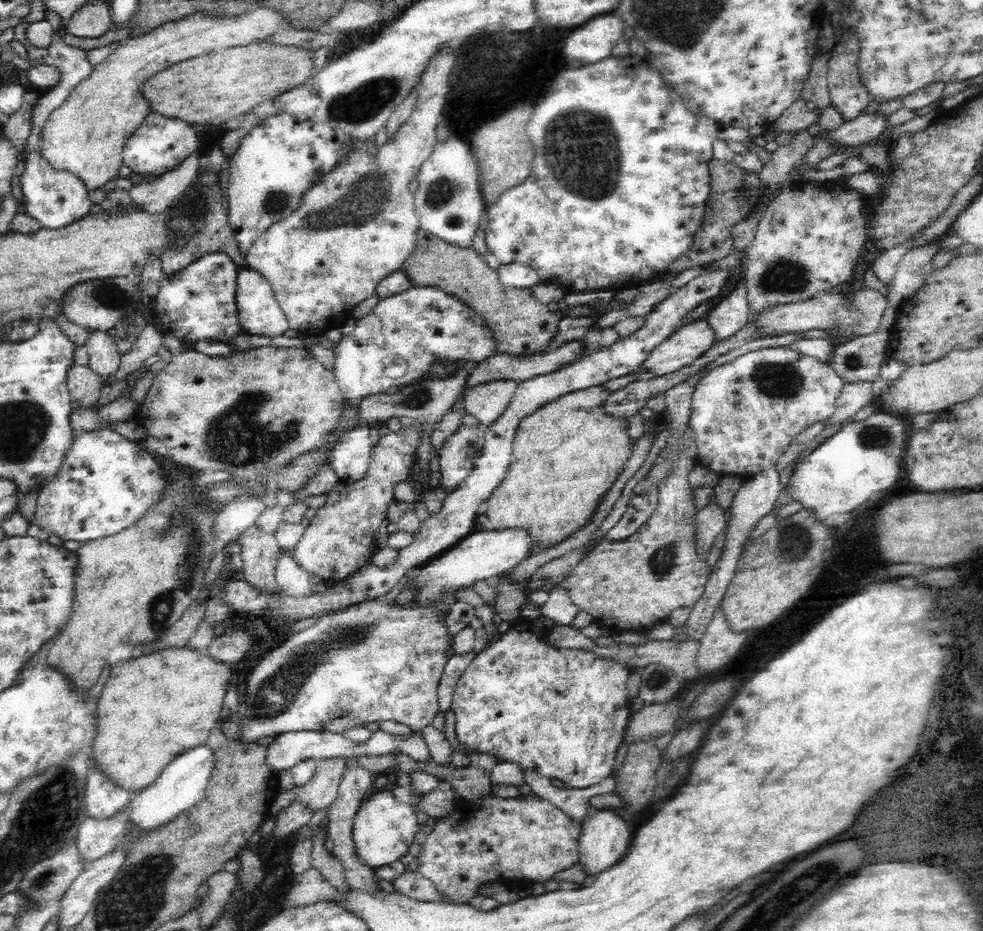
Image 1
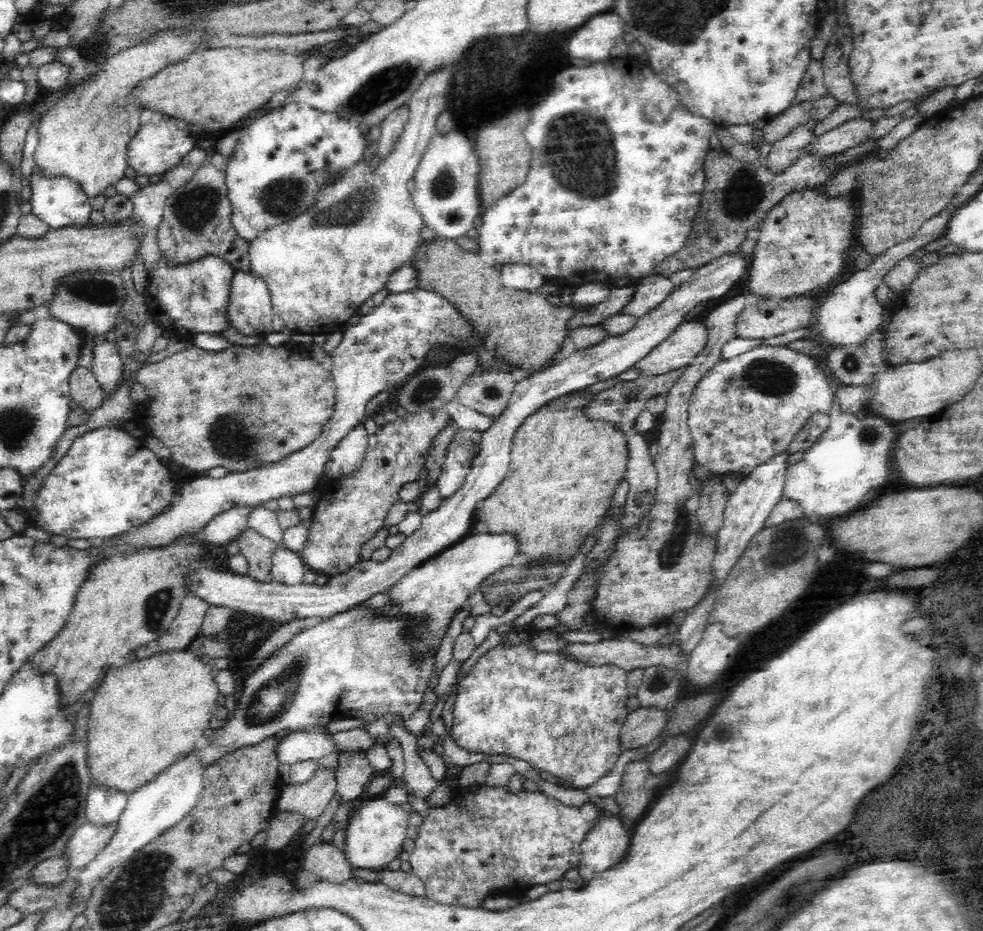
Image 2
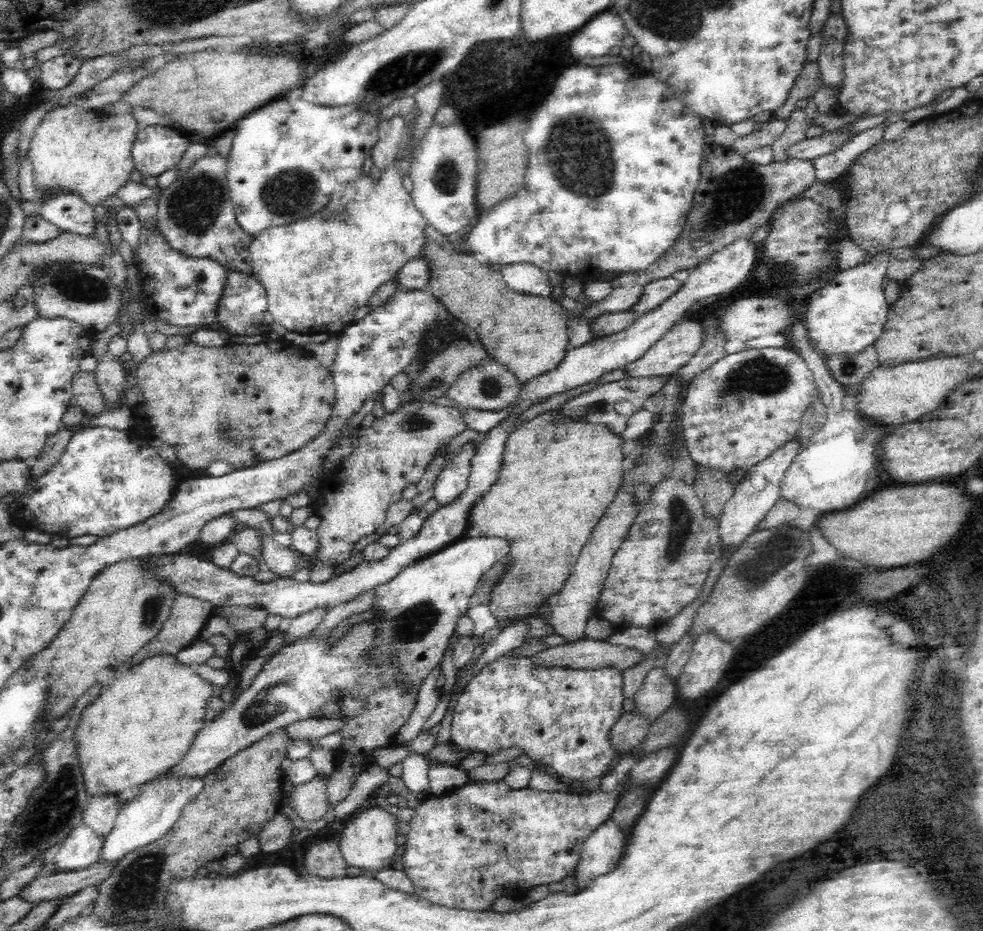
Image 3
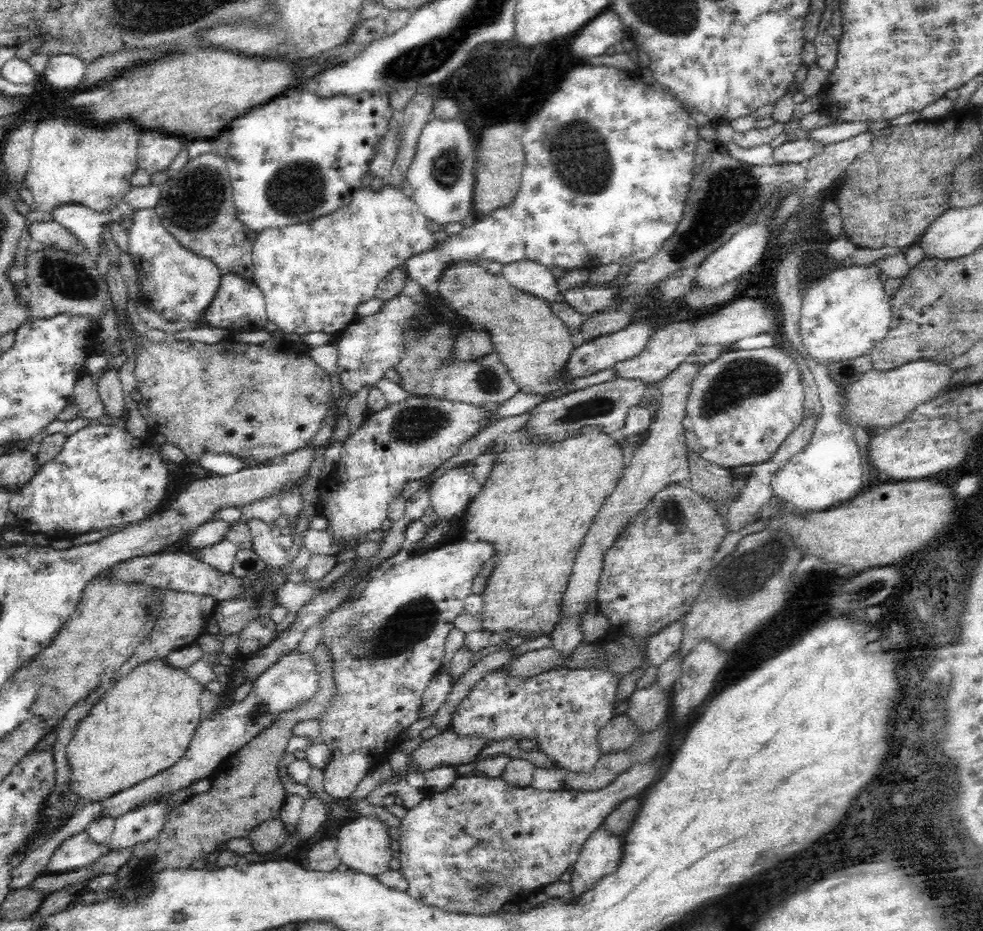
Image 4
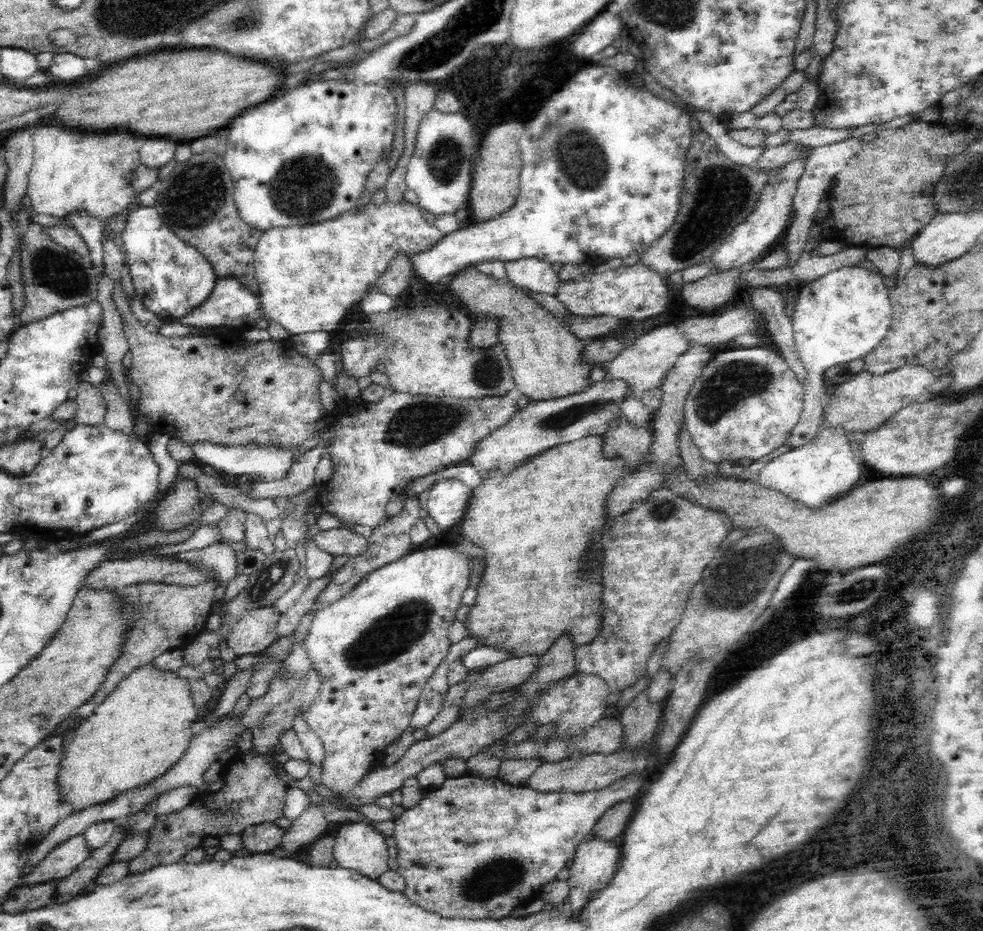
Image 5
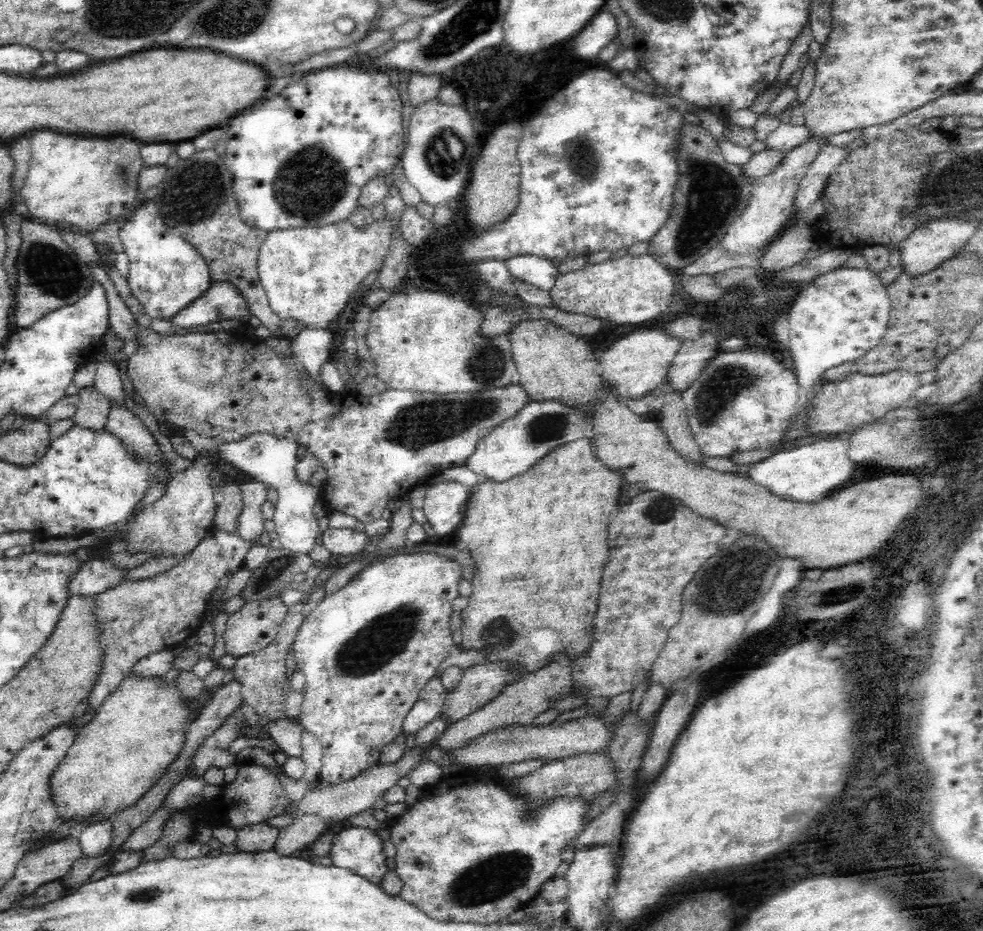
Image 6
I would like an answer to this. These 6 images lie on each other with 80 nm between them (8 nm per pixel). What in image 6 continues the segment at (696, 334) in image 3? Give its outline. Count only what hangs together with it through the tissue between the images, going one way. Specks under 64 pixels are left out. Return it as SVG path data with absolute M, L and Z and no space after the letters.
M638 330L638 332L632 332L610 345L599 358L598 366L601 378L605 384L612 387L613 392L615 392L620 400L644 399L646 392L654 390L654 388L664 382L672 360L682 342L683 340L681 338L666 335L662 330Z

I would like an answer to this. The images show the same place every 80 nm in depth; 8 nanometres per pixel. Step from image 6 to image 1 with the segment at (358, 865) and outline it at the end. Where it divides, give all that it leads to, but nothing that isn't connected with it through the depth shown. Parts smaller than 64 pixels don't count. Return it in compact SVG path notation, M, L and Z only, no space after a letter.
M391 787L367 796L360 805L352 826L353 852L360 863L379 867L400 860L408 854L418 832L418 818L413 803L401 803L392 795Z

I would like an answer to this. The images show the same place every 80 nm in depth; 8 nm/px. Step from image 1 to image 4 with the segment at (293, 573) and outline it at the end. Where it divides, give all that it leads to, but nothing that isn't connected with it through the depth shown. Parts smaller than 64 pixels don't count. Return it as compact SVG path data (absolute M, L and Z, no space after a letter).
M252 519L247 520L252 533L252 548L270 568L278 569L289 564L288 551L279 545L270 533L271 524Z

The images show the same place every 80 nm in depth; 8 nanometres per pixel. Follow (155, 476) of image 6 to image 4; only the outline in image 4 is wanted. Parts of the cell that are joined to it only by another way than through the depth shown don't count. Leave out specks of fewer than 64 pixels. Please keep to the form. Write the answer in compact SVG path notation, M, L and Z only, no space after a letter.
M107 368L97 379L97 389L105 404L105 414L114 416L116 426L124 424L122 413L127 410L124 405L124 390L120 381L120 371Z

